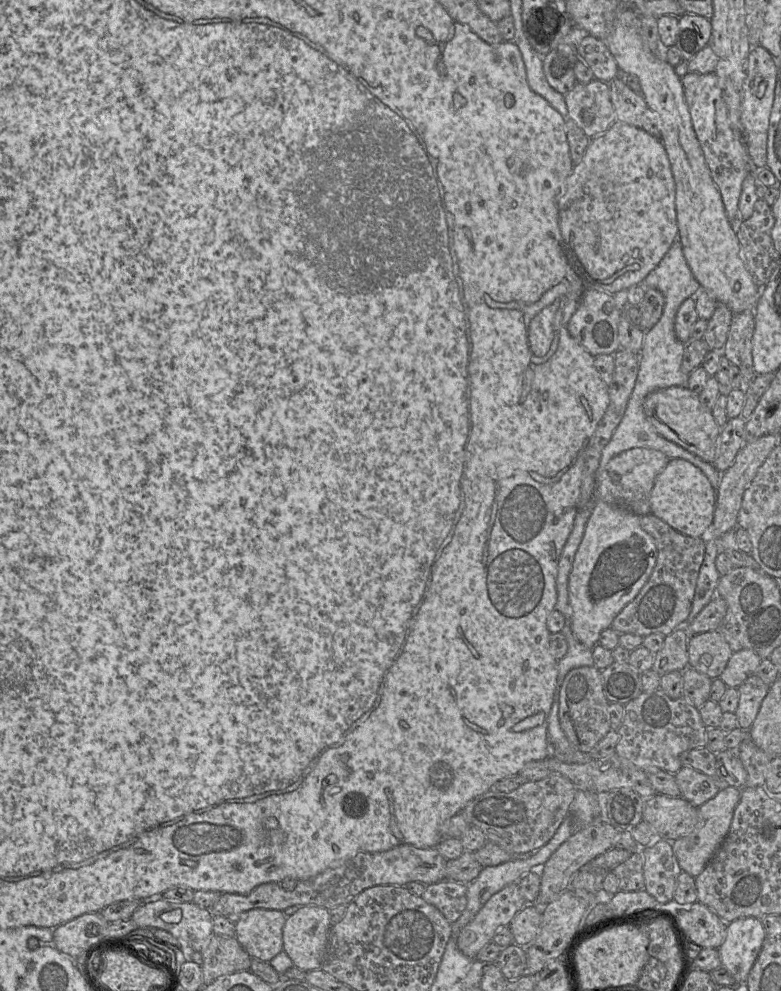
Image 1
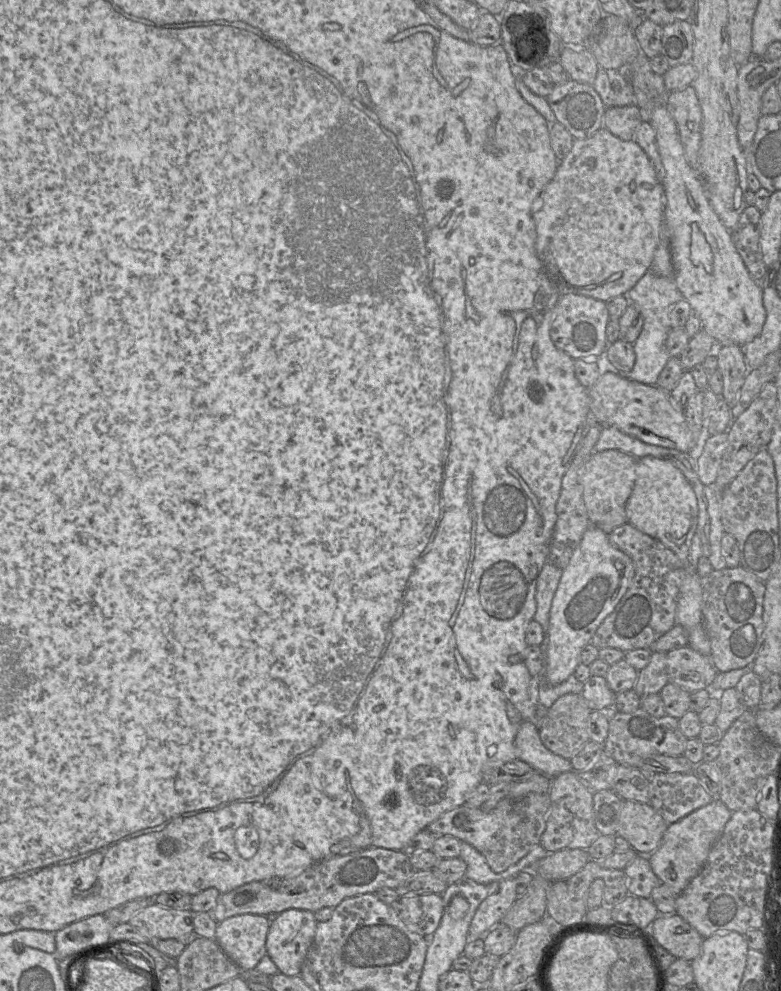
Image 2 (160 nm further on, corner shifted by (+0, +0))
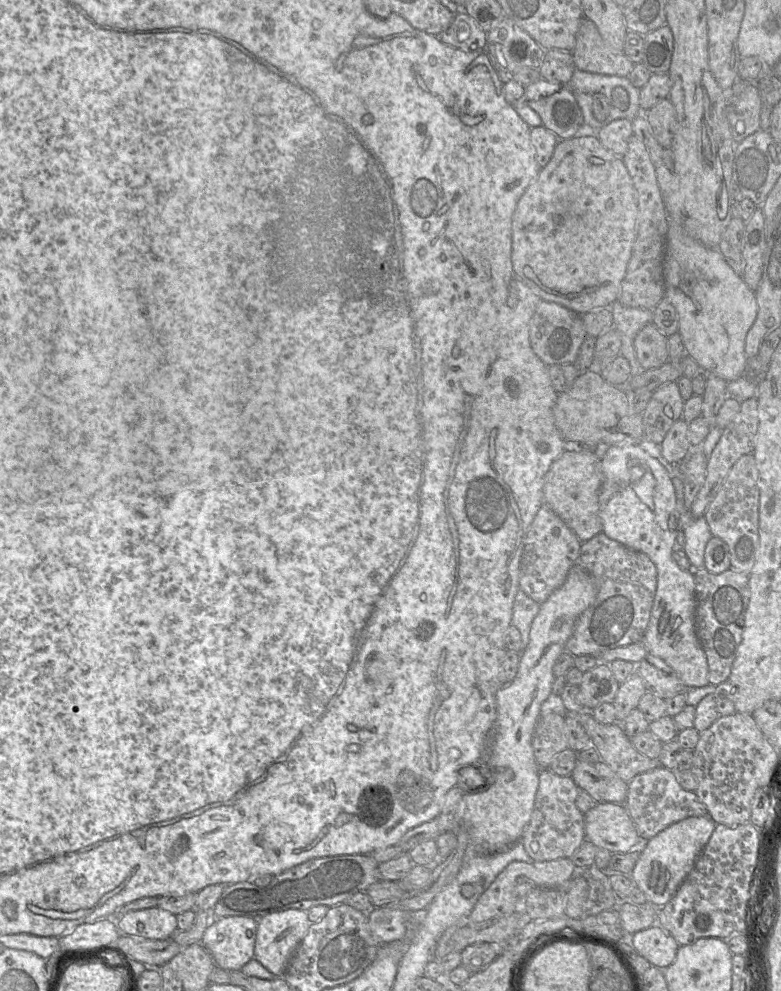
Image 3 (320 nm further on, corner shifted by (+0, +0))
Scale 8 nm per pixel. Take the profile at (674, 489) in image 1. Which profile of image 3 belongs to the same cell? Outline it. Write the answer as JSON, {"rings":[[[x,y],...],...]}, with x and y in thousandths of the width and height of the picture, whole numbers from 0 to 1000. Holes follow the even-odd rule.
{"rings":[[[819,448],[772,450],[768,455],[768,475],[770,538],[827,559],[841,575],[839,603],[822,648],[830,659],[848,665],[878,694],[904,692],[908,690],[908,675],[891,637],[889,579],[872,574],[860,562],[871,536],[871,518],[858,476]]]}

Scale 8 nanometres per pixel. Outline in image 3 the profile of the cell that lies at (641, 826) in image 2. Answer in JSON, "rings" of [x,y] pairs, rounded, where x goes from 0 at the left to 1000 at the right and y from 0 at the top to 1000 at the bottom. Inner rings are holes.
{"rings":[[[764,810],[748,820],[750,848],[784,862],[802,861],[822,853],[799,811]]]}

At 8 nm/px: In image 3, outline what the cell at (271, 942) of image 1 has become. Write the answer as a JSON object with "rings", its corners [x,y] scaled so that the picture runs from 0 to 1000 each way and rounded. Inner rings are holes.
{"rings":[[[311,924],[271,927],[257,953],[277,975],[289,980],[307,980],[325,968],[329,929]]]}

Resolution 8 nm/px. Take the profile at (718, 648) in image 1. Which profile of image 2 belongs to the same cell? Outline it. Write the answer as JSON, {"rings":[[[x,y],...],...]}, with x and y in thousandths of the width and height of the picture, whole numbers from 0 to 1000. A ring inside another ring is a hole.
{"rings":[[[881,651],[858,656],[853,662],[858,689],[882,699],[910,694],[919,680],[910,662],[899,661]]]}

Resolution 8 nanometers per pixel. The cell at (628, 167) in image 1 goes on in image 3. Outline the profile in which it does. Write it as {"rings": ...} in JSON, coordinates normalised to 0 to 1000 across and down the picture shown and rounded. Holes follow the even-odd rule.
{"rings":[[[762,134],[716,141],[702,165],[691,172],[686,181],[673,190],[662,204],[654,228],[654,263],[659,275],[695,304],[711,305],[740,317],[781,310],[790,305],[804,264],[814,241],[817,220],[817,197],[798,163],[775,149]]]}

